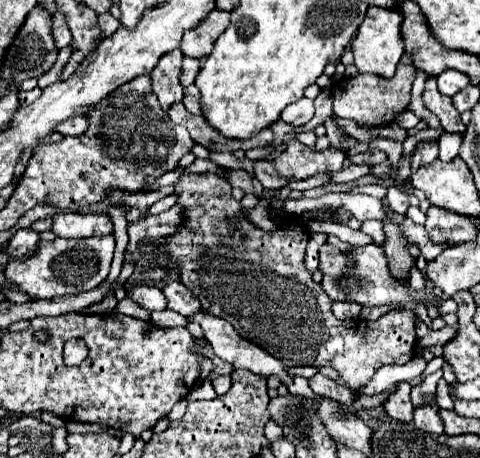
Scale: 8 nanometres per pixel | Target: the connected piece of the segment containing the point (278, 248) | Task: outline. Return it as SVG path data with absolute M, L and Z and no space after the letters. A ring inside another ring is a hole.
M188 173L188 175L182 175L174 183L174 187L176 187L174 195L178 197L176 205L182 209L184 221L174 235L164 237L166 243L160 243L158 249L166 259L178 265L176 269L172 269L172 273L178 275L180 281L188 285L192 293L196 293L196 297L200 297L204 311L230 321L232 327L240 333L240 337L244 337L246 341L252 341L254 345L260 345L264 351L284 361L284 365L288 367L328 365L338 371L338 375L352 391L366 385L378 367L386 363L404 365L414 357L416 313L412 309L388 311L380 319L370 321L370 327L368 327L368 321L364 319L340 321L332 315L332 299L324 293L322 285L312 279L312 273L304 265L310 233L300 217L288 215L286 221L278 223L274 231L262 231L246 217L244 207L232 197L232 189L228 181L222 179L220 175ZM234 233L240 233L242 241L236 247L222 245Z

